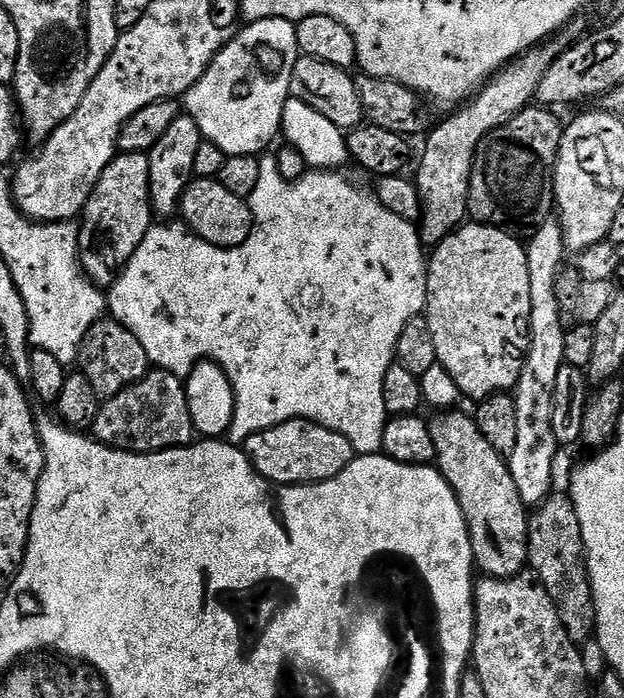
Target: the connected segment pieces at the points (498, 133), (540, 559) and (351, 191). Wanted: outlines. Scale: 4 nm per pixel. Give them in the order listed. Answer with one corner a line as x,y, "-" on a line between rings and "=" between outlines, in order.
529,106
522,109
506,126
494,130
476,151
472,163
472,177
468,191
468,216
477,224
493,224
495,228
517,230
542,227
554,212
556,202
556,159
560,153
560,139
564,136
565,125
555,116
555,111
544,106
=
553,494
535,505
528,518
528,562
537,580
546,586
546,594
550,594
562,618
566,634
570,634
577,646
593,639
596,635
596,607
588,573
588,553
584,550
582,526
571,495
=
275,155
260,156
262,171
258,178
258,187
251,198
252,233
242,246
237,248
219,248
206,242
201,236
195,236
183,222
156,222
145,236
145,240
134,251
122,273
106,292
106,308
111,319
119,320
142,342
146,350
149,365
159,371
169,372
186,378
201,362
214,361
230,378
236,405
234,418
227,434
232,442
249,440
254,434
270,430
282,422
291,420
309,420
326,426
342,434
350,442
353,453
362,456
375,456
383,449
384,431
390,419
386,410
386,401
382,399
382,381
386,370
394,362
398,334
406,327
410,318
421,315
428,302
428,260
426,245
420,239
420,229
415,223
392,213
379,200
371,188
356,188
352,180
343,176
344,172
309,170
301,180
287,180
278,174

